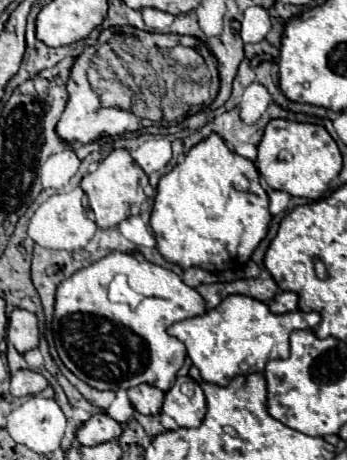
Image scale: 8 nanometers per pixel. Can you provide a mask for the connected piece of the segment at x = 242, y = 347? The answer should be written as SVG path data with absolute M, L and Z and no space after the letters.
M231 295L215 309L201 317L173 323L167 333L185 343L187 355L201 371L201 379L215 385L229 385L239 375L263 373L267 361L289 357L289 335L299 329L314 329L321 321L317 312L293 311L291 315L275 315L265 303L247 299L245 295Z

